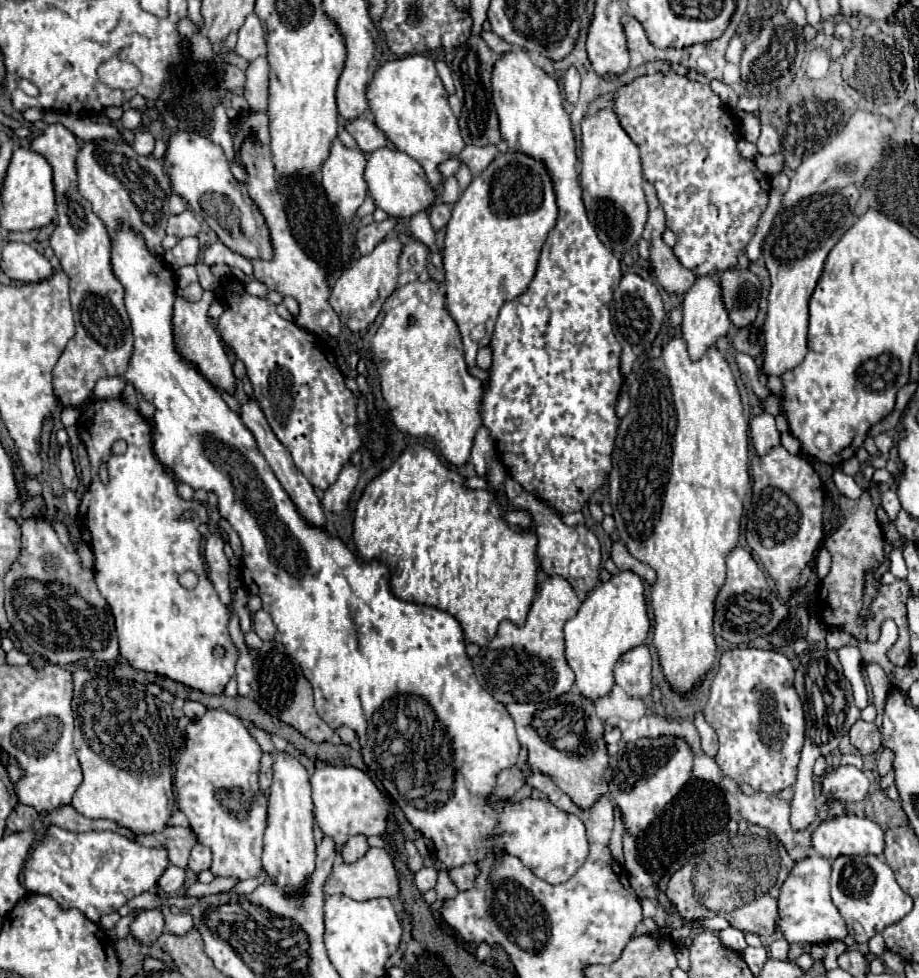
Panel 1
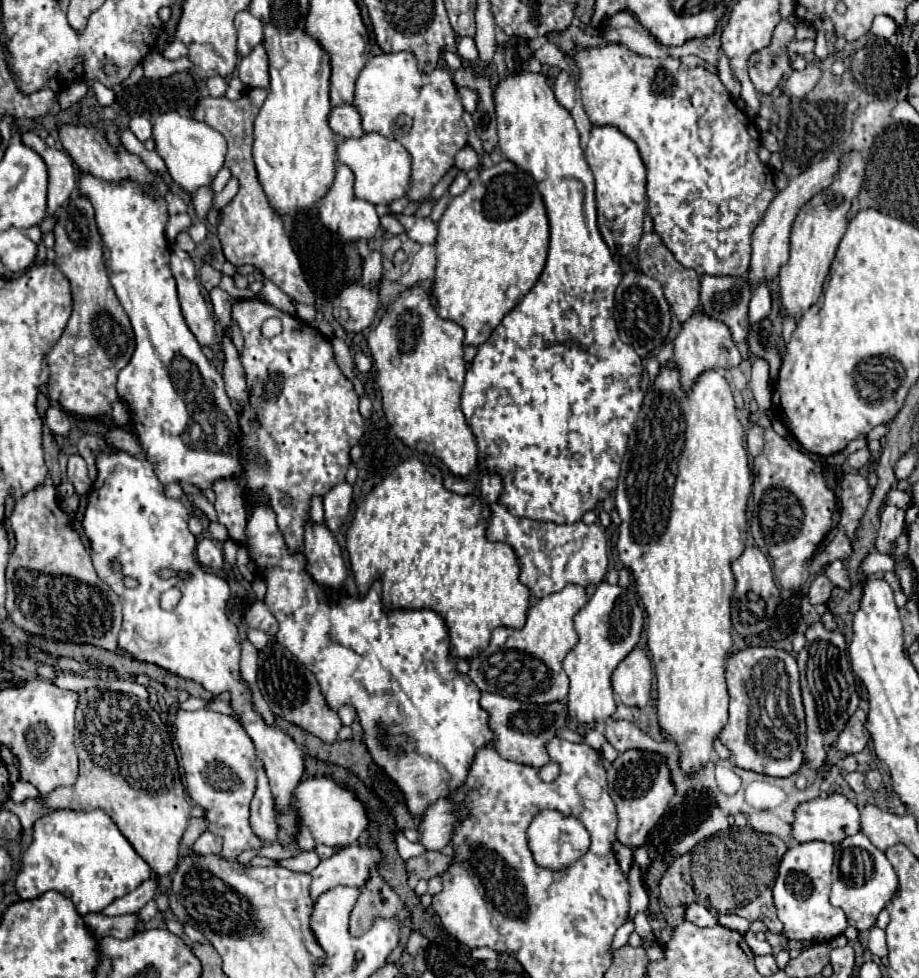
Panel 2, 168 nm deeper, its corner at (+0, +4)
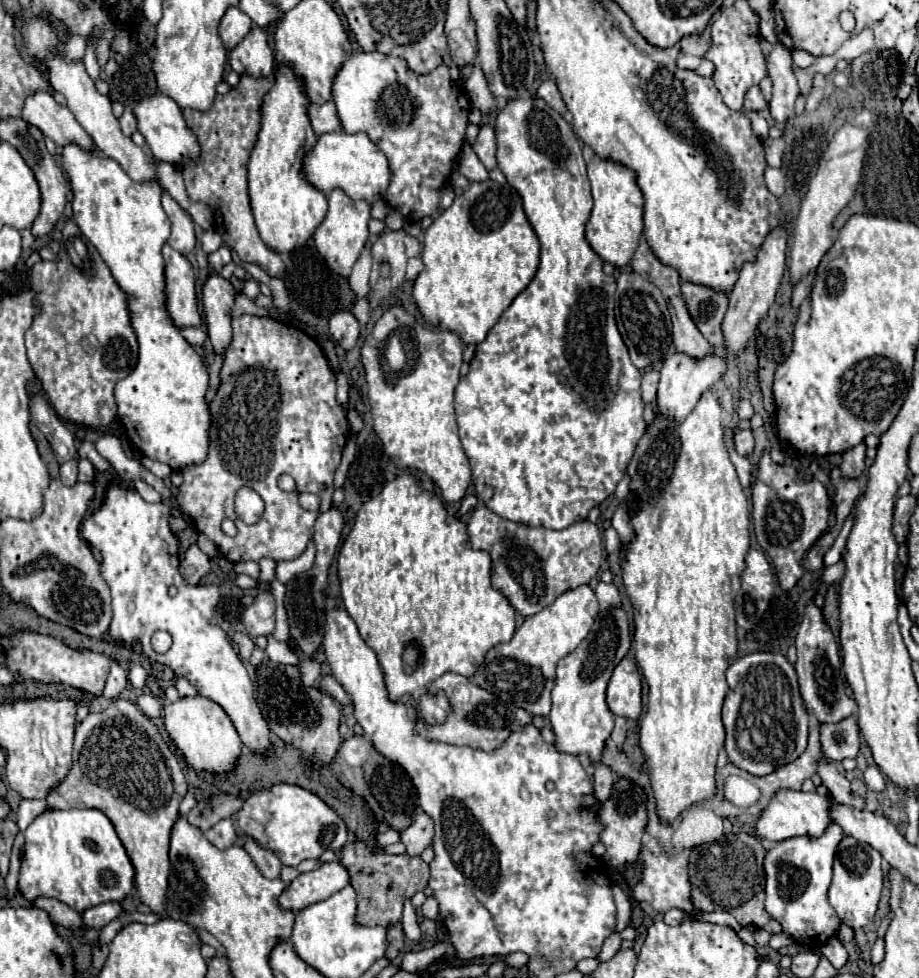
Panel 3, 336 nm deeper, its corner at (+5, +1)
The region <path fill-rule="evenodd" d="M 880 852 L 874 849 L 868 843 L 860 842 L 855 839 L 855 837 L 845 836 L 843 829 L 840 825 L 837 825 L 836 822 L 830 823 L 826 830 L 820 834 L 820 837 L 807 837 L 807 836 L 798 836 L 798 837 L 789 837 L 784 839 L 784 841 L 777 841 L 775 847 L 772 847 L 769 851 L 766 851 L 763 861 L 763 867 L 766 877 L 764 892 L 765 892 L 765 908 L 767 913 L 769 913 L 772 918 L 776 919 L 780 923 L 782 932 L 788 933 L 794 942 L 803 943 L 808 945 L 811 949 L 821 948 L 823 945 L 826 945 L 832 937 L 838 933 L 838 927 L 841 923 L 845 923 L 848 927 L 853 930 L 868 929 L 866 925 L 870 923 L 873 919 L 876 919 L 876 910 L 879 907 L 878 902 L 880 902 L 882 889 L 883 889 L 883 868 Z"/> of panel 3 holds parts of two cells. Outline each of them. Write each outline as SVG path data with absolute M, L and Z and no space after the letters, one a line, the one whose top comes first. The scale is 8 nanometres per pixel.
M836 822L830 823L820 837L789 837L784 841L777 841L775 847L766 851L763 867L766 877L765 908L772 918L780 923L782 932L788 933L794 942L808 945L811 949L821 948L838 933L841 925L840 918L828 902L828 891L833 876L833 861L837 853L838 844L844 839L844 831Z
M844 836L838 844L833 861L832 882L828 891L828 902L834 908L841 923L853 930L868 929L866 925L876 919L883 889L883 868L880 852L868 843L860 842L855 837Z

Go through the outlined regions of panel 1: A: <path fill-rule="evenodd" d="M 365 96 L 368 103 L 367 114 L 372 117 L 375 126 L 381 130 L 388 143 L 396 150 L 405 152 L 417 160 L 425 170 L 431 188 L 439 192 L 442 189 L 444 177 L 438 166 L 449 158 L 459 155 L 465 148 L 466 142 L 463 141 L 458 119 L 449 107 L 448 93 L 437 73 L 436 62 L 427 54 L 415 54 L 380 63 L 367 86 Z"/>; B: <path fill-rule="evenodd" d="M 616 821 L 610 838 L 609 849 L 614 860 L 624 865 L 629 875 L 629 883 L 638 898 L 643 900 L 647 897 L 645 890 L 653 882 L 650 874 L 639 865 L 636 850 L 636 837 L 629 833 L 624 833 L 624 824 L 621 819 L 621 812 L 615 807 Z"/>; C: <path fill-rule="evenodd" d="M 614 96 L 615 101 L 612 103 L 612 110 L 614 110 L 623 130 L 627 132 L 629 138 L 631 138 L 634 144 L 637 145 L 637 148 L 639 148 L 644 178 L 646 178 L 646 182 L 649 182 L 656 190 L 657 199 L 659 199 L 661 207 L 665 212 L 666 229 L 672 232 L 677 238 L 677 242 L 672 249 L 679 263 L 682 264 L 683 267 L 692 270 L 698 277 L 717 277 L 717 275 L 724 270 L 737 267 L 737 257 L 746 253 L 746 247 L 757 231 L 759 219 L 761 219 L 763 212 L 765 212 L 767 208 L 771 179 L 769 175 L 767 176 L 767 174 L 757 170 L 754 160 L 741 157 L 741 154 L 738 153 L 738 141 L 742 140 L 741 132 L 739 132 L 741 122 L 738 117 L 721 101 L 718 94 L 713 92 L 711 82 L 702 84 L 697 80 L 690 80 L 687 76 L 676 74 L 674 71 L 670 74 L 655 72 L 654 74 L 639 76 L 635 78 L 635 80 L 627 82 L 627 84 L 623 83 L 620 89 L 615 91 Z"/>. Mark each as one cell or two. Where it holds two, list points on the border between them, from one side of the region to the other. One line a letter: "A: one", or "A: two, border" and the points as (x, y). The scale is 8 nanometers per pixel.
A: one
B: two, border (624, 833), (622, 836), (624, 864)
C: one

